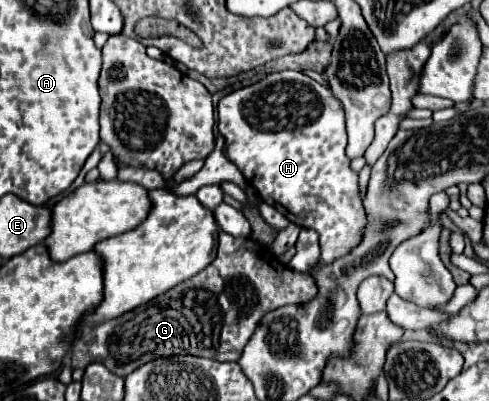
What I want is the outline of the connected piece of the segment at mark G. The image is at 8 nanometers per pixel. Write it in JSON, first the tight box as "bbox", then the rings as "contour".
{"bbox":[72,230,316,376],"contour":[[[220,230],[216,258],[200,274],[180,282],[172,290],[134,308],[128,314],[102,322],[94,330],[86,330],[84,338],[82,336],[78,338],[76,348],[72,346],[72,366],[84,368],[90,362],[100,360],[116,376],[126,376],[138,366],[162,356],[190,354],[190,356],[212,358],[218,362],[236,362],[240,358],[244,344],[248,342],[256,324],[266,312],[286,304],[304,304],[314,296],[316,296],[316,284],[312,276],[278,264],[274,254],[254,238],[232,238],[232,234]]]}

